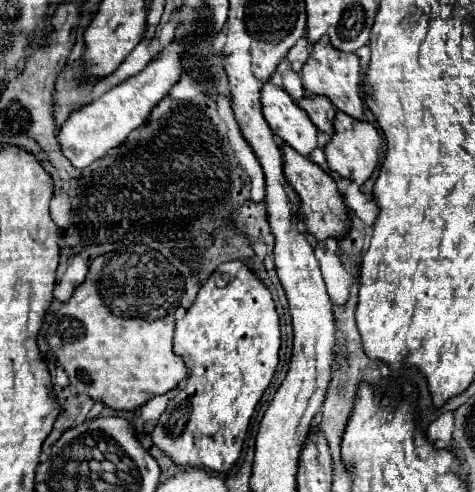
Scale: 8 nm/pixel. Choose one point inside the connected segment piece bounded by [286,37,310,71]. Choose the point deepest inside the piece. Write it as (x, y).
(298, 54)

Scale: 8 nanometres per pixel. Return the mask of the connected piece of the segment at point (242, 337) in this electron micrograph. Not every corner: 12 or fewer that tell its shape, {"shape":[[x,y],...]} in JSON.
{"shape":[[220,265],[176,321],[190,373],[152,431],[230,471],[278,365],[266,285]]}

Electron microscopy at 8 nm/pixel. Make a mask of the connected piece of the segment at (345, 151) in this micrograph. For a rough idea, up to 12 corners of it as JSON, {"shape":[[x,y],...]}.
{"shape":[[336,113],[324,147],[330,171],[362,185],[384,139],[372,123]]}

